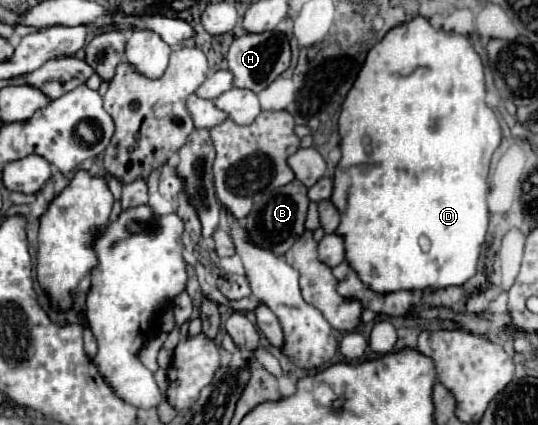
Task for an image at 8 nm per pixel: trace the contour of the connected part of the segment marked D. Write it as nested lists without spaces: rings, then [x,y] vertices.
[[[415,17],[401,27],[391,29],[367,55],[365,65],[359,71],[357,81],[353,83],[339,115],[339,135],[341,135],[341,161],[339,169],[351,175],[351,187],[347,193],[347,209],[341,215],[341,225],[337,235],[345,241],[345,259],[353,265],[353,271],[373,289],[375,293],[393,293],[393,291],[437,291],[447,287],[461,287],[477,273],[477,261],[481,247],[487,237],[487,175],[493,151],[501,143],[501,127],[495,113],[485,105],[485,75],[481,57],[473,51],[469,37],[449,35],[445,31],[435,31],[431,23],[423,17]]]

